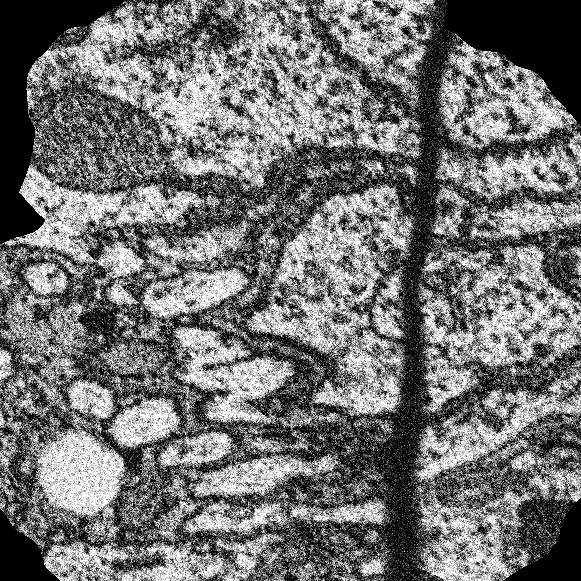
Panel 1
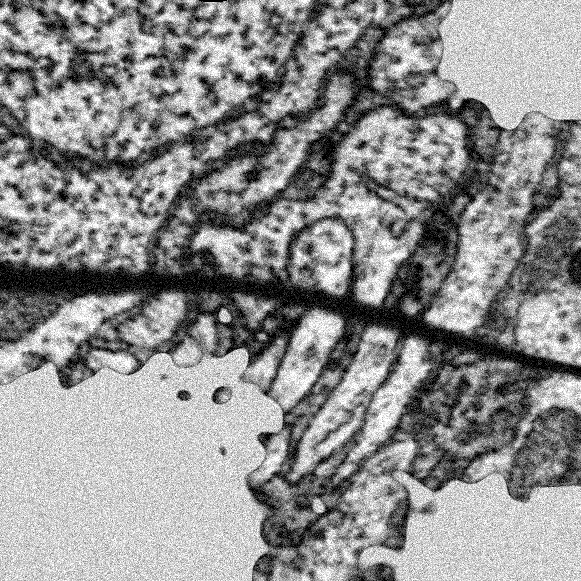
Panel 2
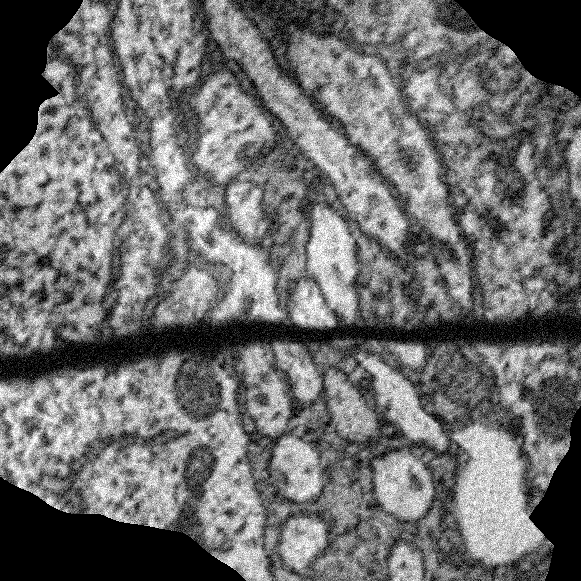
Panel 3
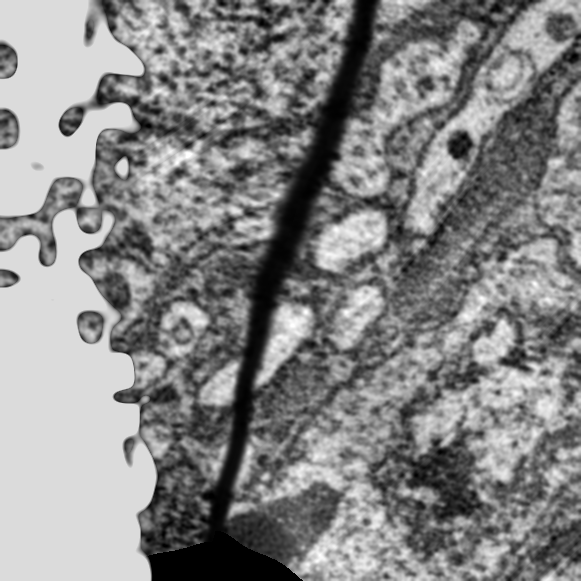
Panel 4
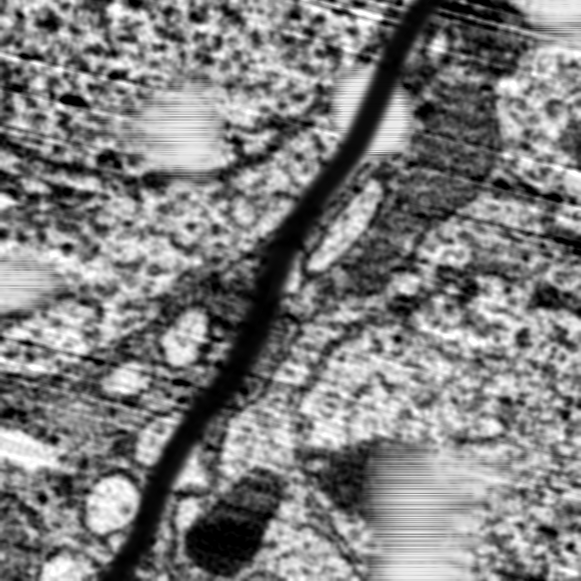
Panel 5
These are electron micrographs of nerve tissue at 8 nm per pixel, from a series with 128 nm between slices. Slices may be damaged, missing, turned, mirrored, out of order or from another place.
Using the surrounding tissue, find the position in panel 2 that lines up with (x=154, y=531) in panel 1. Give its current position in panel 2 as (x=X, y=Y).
(x=277, y=570)

